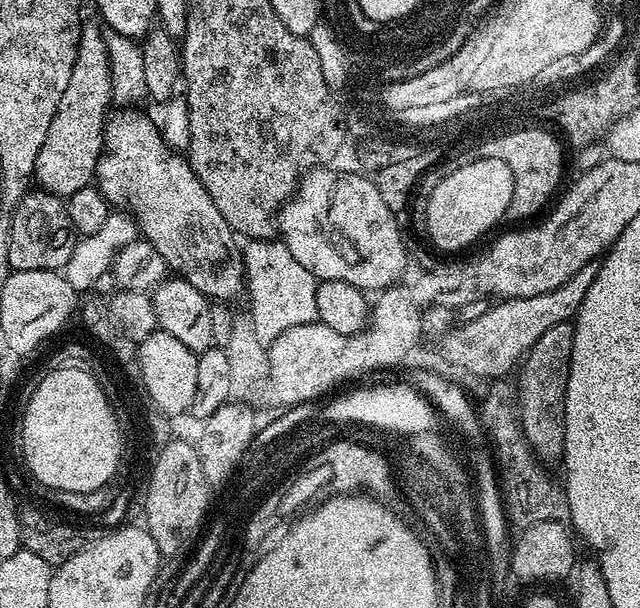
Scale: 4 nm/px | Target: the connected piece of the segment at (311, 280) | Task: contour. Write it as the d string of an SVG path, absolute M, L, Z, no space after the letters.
M279 239L248 240L242 248L244 257L244 271L246 273L246 297L250 310L260 310L260 318L264 316L262 310L274 312L292 312L292 310L308 310L308 314L319 312L316 297L317 279L312 275L294 254Z

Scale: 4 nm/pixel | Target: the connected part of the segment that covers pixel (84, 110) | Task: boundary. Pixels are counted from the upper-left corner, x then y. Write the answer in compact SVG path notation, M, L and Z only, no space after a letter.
M85 27L80 33L80 45L76 51L74 70L70 74L70 82L62 93L62 102L58 102L58 110L54 114L55 122L50 122L50 128L46 133L45 142L38 151L35 179L40 179L39 187L46 192L54 192L64 198L73 192L89 187L96 175L96 167L100 161L100 154L104 150L104 138L106 135L106 121L110 115L112 98L112 66L109 60L109 41L104 41L104 36L96 28Z

